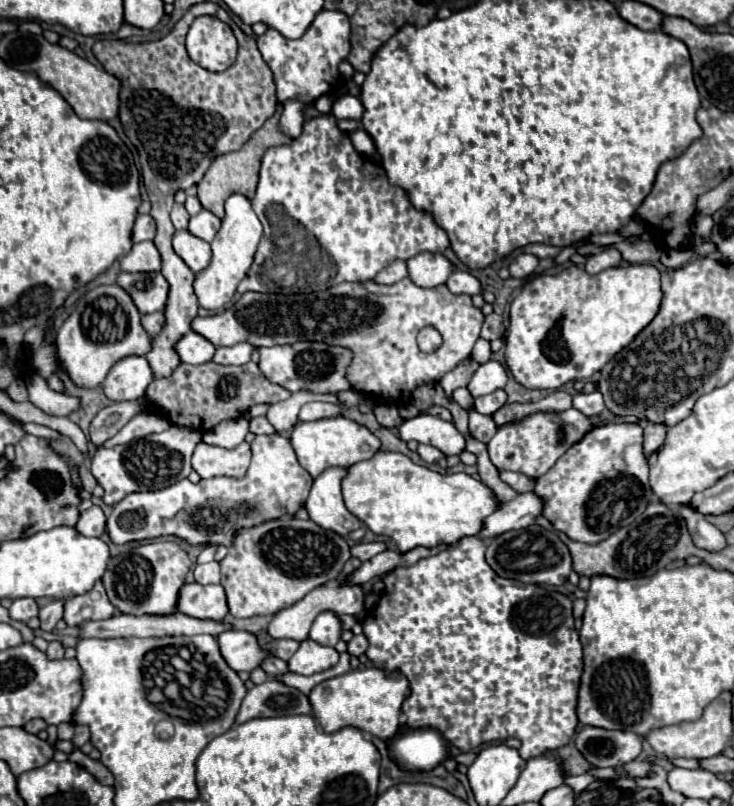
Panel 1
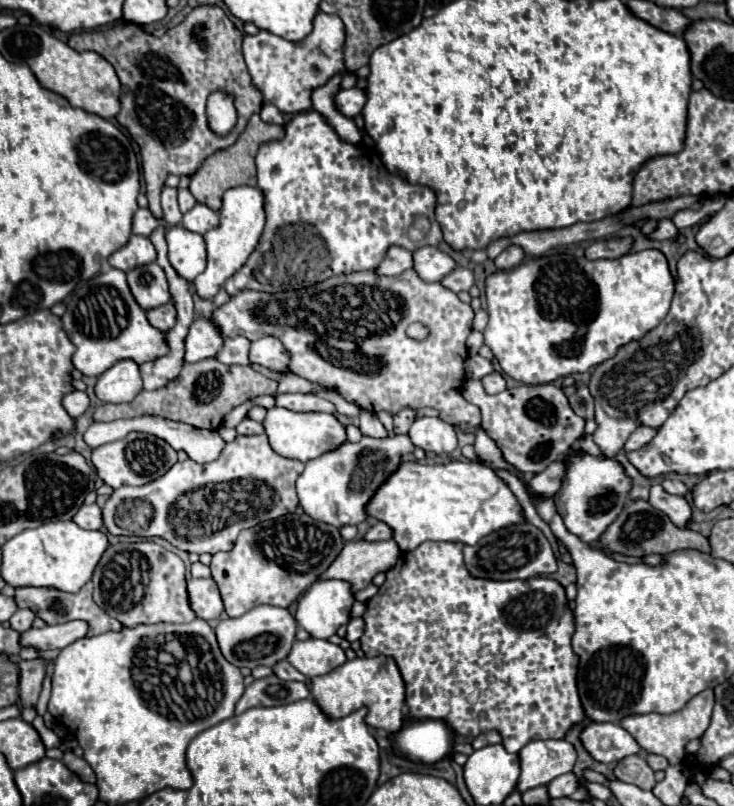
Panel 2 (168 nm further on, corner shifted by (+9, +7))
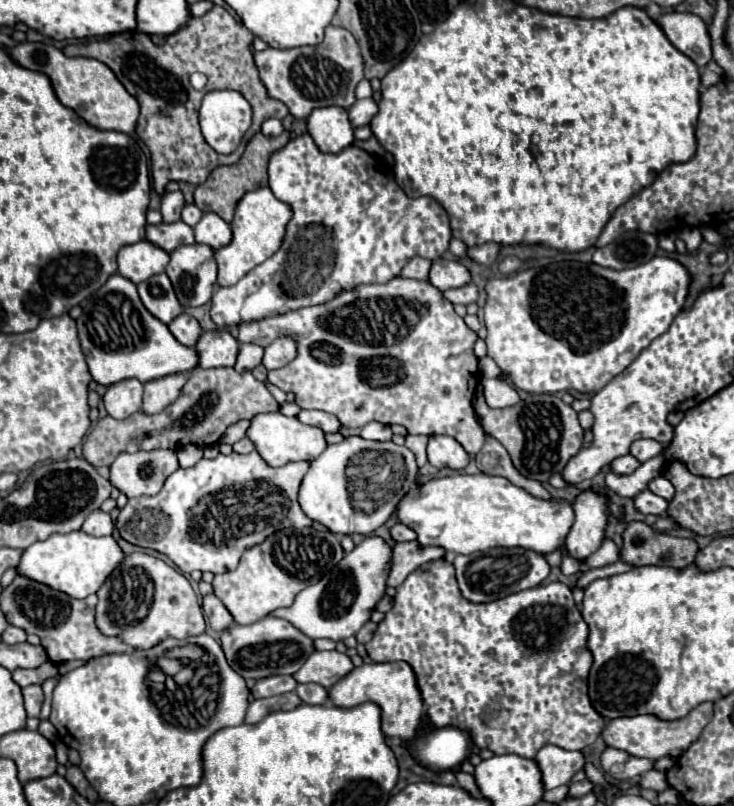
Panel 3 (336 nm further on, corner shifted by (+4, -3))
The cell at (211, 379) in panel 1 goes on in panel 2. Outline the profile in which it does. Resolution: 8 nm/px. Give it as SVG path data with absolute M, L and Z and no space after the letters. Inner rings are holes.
M207 358L195 364L185 362L181 374L171 380L167 386L145 392L141 390L131 404L101 404L93 412L95 422L113 422L119 418L137 418L137 416L161 416L175 422L185 422L193 428L217 430L223 422L223 416L229 414L235 406L259 396L275 394L277 382L265 378L251 366L227 366L217 358Z

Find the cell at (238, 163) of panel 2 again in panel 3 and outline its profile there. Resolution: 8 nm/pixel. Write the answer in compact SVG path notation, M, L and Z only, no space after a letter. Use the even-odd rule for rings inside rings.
M262 132L254 134L252 140L248 142L242 158L232 164L232 166L218 166L210 172L210 178L204 182L204 184L198 184L196 190L194 190L194 204L202 210L202 212L214 212L218 214L222 220L226 222L232 222L232 216L234 216L234 208L236 208L236 202L250 190L256 190L256 188L262 188L268 184L268 174L266 174L266 166L268 166L268 158L272 152L284 148L288 144L290 136L288 132L282 132L280 136L274 136L274 138L268 138L264 136Z

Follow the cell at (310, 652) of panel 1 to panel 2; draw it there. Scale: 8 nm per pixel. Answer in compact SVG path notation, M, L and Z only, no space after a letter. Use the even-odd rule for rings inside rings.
M309 638L305 642L295 642L291 654L287 656L289 664L297 668L301 674L315 678L321 674L327 674L341 666L347 658L341 646L331 644L329 640L317 640Z

